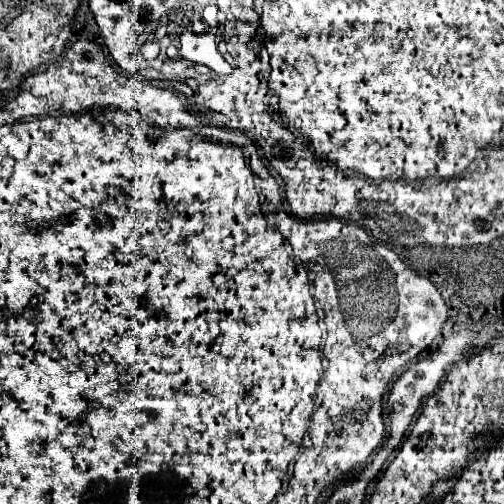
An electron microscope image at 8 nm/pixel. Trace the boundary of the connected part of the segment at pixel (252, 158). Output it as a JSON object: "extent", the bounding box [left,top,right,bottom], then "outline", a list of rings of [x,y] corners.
{"extent":[247,144,267,176],"outline":[[[251,144],[247,149],[249,155],[249,166],[251,170],[253,171],[255,176],[258,176],[259,174],[266,174],[267,169],[264,167],[264,165],[261,162],[261,158],[259,157],[257,153],[257,149],[253,144]]]}

